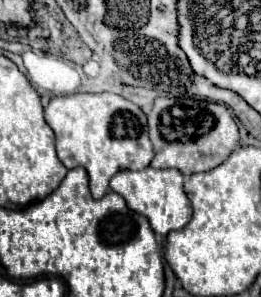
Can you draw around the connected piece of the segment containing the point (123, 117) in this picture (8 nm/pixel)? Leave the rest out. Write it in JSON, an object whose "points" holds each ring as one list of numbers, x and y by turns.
{"points":[[77,93,53,97,45,107,45,121,55,133,57,157,67,169,85,167,93,199,107,193,109,179,121,169,145,169,153,159,147,117,131,101,115,93]]}

